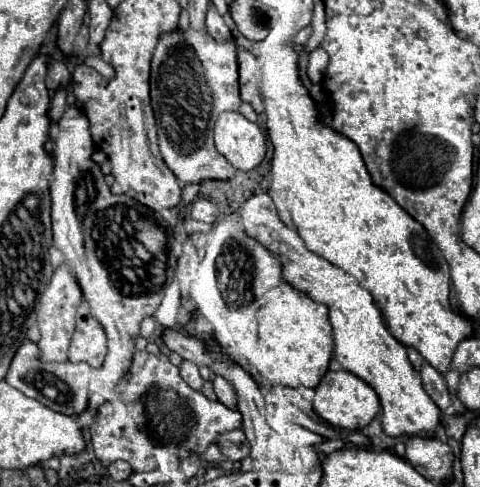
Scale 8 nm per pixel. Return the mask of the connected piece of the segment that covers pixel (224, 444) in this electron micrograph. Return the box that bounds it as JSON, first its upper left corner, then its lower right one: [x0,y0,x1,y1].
[217,429,249,461]

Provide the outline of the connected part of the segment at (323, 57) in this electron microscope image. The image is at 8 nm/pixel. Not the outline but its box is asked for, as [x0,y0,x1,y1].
[307,49,327,85]

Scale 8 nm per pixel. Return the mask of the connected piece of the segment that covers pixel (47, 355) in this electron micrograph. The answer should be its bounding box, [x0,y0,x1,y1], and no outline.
[37,263,83,361]

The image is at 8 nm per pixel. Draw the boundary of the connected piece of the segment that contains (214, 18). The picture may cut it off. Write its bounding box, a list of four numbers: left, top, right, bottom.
[205,3,229,39]

